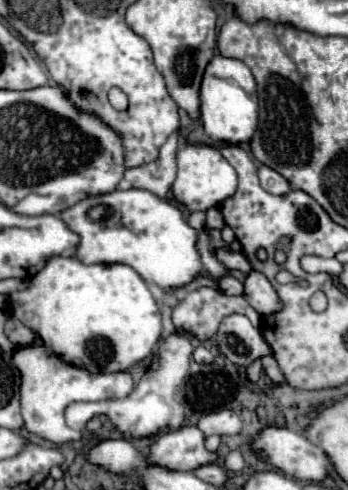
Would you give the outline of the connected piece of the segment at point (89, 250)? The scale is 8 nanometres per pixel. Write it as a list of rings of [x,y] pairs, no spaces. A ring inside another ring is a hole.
[[[132,188],[132,190],[114,190],[114,192],[108,192],[106,196],[88,196],[86,200],[80,200],[78,204],[66,208],[60,214],[60,218],[62,218],[62,222],[72,232],[76,232],[80,236],[80,244],[76,246],[76,258],[80,262],[84,262],[84,264],[116,264],[116,262],[128,264],[146,282],[154,282],[154,284],[158,284],[164,290],[180,288],[182,284],[188,284],[202,270],[202,262],[200,262],[200,256],[198,256],[198,250],[196,250],[196,238],[194,238],[196,236],[196,230],[192,230],[186,224],[186,220],[184,220],[184,216],[182,216],[182,212],[180,212],[178,206],[174,206],[174,204],[170,204],[166,200],[160,200],[158,196],[154,196],[148,190],[134,190]],[[92,206],[110,208],[112,210],[112,216],[110,216],[110,212],[106,212],[98,222],[92,222],[88,218],[88,210]]]

